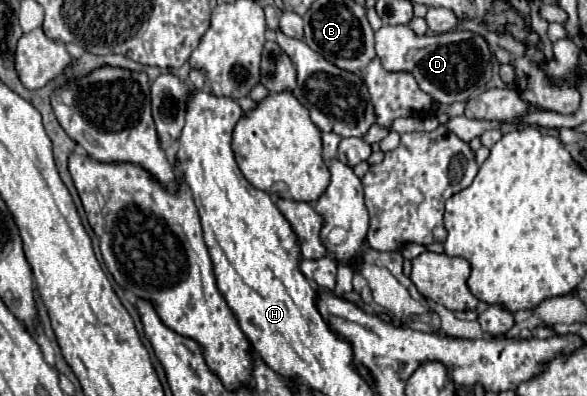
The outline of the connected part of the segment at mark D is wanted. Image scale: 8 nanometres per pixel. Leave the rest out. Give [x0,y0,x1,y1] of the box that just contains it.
[375,25,495,103]

